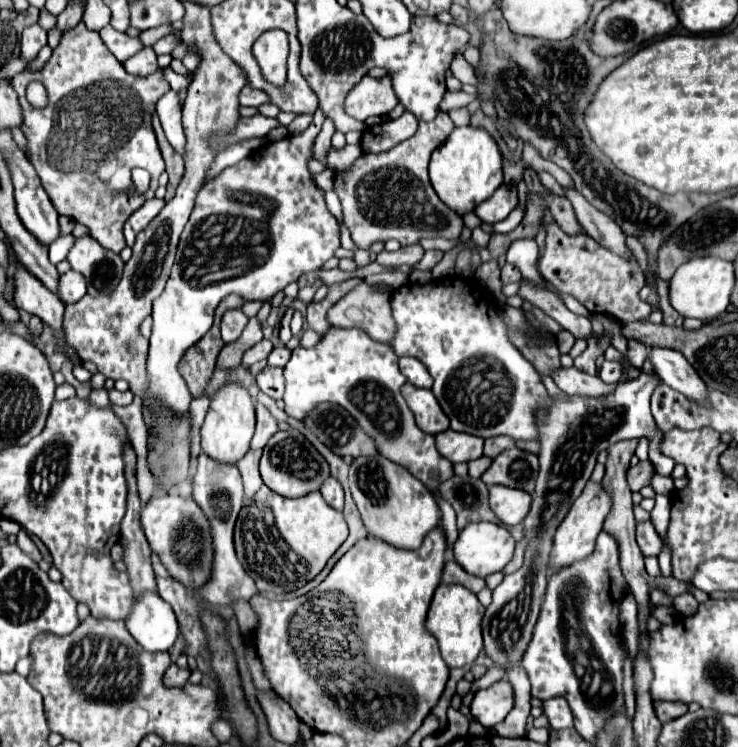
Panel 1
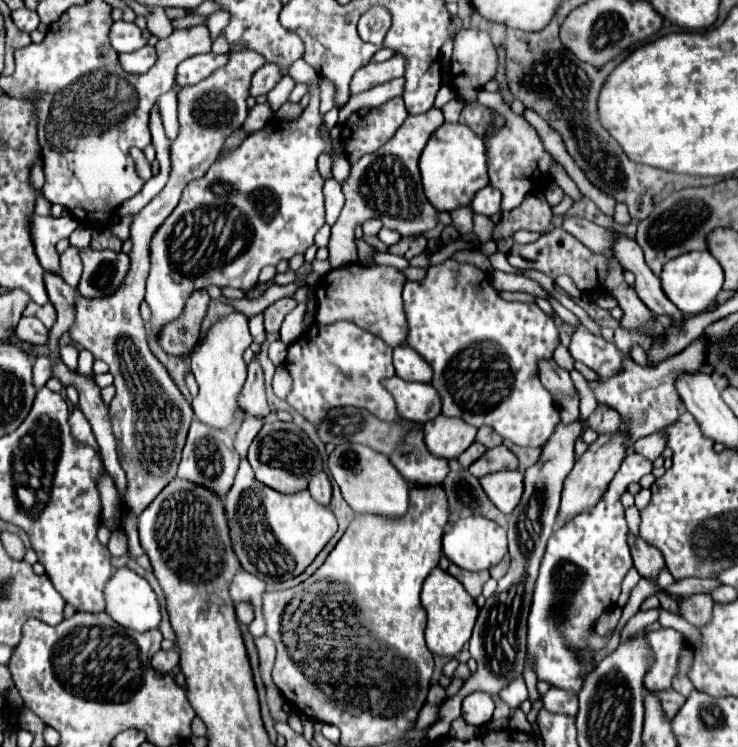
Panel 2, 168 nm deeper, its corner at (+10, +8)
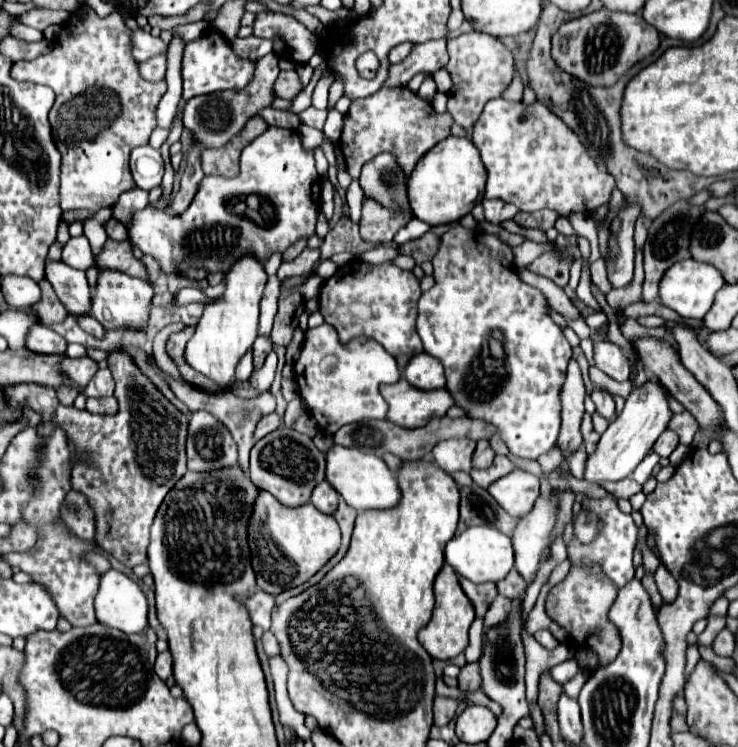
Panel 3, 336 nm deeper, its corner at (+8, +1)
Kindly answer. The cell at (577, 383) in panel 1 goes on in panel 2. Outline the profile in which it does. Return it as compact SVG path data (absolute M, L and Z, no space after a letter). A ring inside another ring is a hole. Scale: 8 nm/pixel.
M700 336L696 344L680 352L680 356L672 356L656 368L638 366L632 358L624 356L622 368L616 376L590 382L590 386L598 404L606 404L622 416L624 432L628 434L628 444L634 444L636 440L650 436L664 428L664 424L672 424L672 420L676 420L680 398L676 396L676 388L672 384L672 372L676 372L676 368L684 368L684 372L700 370L700 356L704 356L704 336Z

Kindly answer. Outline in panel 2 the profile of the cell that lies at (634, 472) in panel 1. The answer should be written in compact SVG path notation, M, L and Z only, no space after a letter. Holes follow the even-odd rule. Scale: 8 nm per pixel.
M656 432L652 436L636 440L636 444L632 448L634 448L636 454L640 454L640 456L648 458L650 462L654 462L662 454L662 450L666 448L666 440L660 436L660 432Z

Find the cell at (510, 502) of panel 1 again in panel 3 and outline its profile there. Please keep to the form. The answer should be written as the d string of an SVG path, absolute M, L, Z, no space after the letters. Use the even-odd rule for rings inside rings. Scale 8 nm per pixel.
M514 469L510 475L492 483L488 491L500 507L504 507L512 517L520 519L532 511L534 501L538 499L538 487L540 483L536 475L522 469Z

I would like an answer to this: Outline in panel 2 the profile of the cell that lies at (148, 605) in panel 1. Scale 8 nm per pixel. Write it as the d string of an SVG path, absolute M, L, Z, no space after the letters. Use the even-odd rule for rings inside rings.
M118 568L112 574L112 580L106 584L106 612L120 626L136 630L136 632L154 630L160 626L160 620L162 620L160 604L154 590L142 576L138 576L130 568Z

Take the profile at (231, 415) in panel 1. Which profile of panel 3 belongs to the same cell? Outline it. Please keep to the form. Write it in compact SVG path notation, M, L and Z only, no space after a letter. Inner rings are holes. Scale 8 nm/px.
M252 253L242 255L224 277L226 291L222 297L214 299L206 305L194 337L186 345L186 361L190 367L210 377L222 391L230 391L234 385L234 369L240 357L252 347L258 335L258 315L260 315L260 299L266 285L266 271L260 259Z

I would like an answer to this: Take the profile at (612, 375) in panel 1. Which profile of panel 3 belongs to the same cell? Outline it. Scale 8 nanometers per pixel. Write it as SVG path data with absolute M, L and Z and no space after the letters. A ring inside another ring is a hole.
M600 341L594 345L594 361L596 367L602 369L606 375L610 375L616 381L628 381L630 377L630 363L626 353L610 343L610 341Z

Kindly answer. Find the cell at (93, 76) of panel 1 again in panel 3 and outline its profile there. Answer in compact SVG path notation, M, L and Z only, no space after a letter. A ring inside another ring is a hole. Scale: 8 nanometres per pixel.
M88 11L86 19L72 17L54 49L34 61L16 61L12 77L42 83L56 93L52 107L52 135L62 153L62 211L112 207L120 193L134 187L128 159L130 151L148 143L156 127L156 107L166 93L166 83L150 83L140 77L132 57L132 31L118 13L98 17Z

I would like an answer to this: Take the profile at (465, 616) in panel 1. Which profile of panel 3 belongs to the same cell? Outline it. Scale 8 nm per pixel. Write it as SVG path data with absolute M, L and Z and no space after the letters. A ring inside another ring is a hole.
M444 565L440 569L440 573L436 575L436 583L434 583L434 595L436 595L436 607L432 613L432 619L428 621L426 627L420 629L418 633L418 641L422 643L422 647L434 657L434 659L454 659L458 653L464 651L464 647L468 645L468 629L474 621L474 607L470 607L470 601L466 599L460 583L458 583L458 575L450 565Z

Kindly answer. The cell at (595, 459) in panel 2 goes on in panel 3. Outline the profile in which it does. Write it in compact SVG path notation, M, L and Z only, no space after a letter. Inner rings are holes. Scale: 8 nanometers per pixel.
M646 381L644 385L636 387L626 399L624 411L610 423L610 427L602 435L596 453L588 457L584 479L590 483L602 483L602 481L620 481L626 475L630 475L636 469L636 465L650 453L656 439L666 431L674 415L670 411L668 399L670 391L660 381Z

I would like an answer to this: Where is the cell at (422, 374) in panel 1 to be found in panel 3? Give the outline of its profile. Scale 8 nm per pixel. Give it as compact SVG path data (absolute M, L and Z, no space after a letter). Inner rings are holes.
M428 353L412 357L404 369L404 377L418 389L442 389L446 385L442 363Z

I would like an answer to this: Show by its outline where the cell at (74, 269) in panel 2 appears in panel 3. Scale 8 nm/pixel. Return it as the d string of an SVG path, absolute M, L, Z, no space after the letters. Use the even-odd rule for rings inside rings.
M86 235L80 237L70 237L70 241L64 245L62 251L62 261L74 269L86 271L92 265L92 251Z

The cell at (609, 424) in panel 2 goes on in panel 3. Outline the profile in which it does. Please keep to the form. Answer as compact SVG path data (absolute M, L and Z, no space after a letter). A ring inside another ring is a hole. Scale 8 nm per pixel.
M596 389L596 391L592 391L590 397L592 397L594 405L596 405L596 411L602 417L606 417L608 421L612 421L614 419L614 397L612 397L612 393L608 393L604 389Z

